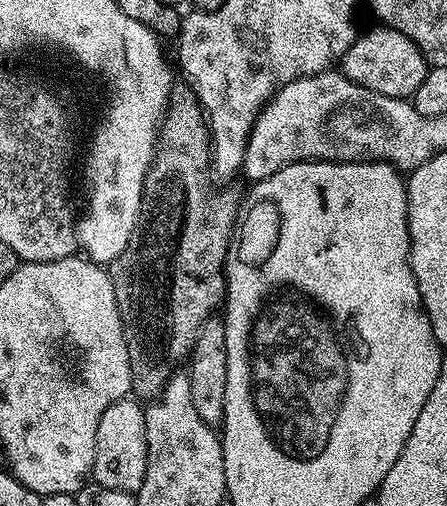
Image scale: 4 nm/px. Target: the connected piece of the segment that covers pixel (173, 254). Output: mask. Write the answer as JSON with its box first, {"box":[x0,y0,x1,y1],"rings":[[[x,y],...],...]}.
{"box":[108,87,239,399],"rings":[[[182,87],[182,89],[174,88],[172,92],[170,92],[169,99],[167,102],[167,108],[163,114],[163,120],[159,126],[159,144],[157,146],[156,153],[153,154],[153,161],[149,164],[149,170],[147,171],[147,175],[145,176],[145,189],[141,193],[141,213],[137,217],[137,229],[133,232],[133,237],[129,240],[129,246],[123,251],[123,255],[119,255],[111,264],[108,266],[109,277],[113,280],[113,286],[115,287],[115,299],[119,303],[119,315],[123,319],[123,327],[125,328],[125,338],[127,339],[127,363],[131,363],[131,383],[133,384],[133,393],[136,394],[138,398],[141,399],[153,399],[160,394],[161,390],[165,388],[166,381],[169,380],[170,377],[173,376],[175,370],[178,368],[177,365],[186,360],[190,356],[193,347],[193,341],[196,339],[197,332],[199,331],[199,327],[203,322],[209,317],[214,316],[222,308],[224,299],[225,299],[225,256],[227,255],[227,251],[229,250],[229,239],[233,235],[233,230],[235,228],[235,222],[239,217],[239,209],[237,213],[237,197],[233,193],[209,193],[209,189],[205,186],[205,169],[210,168],[211,165],[211,142],[209,140],[209,127],[205,119],[204,113],[201,111],[201,104],[197,101],[197,96],[193,94],[192,89],[188,87]]]}

